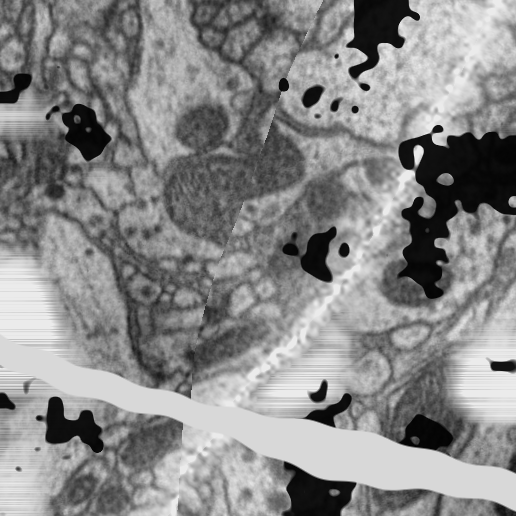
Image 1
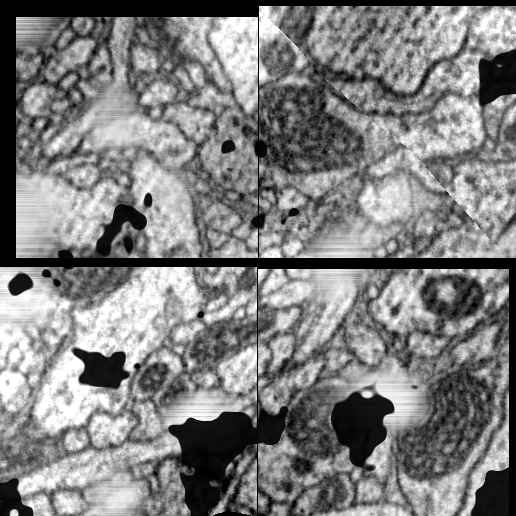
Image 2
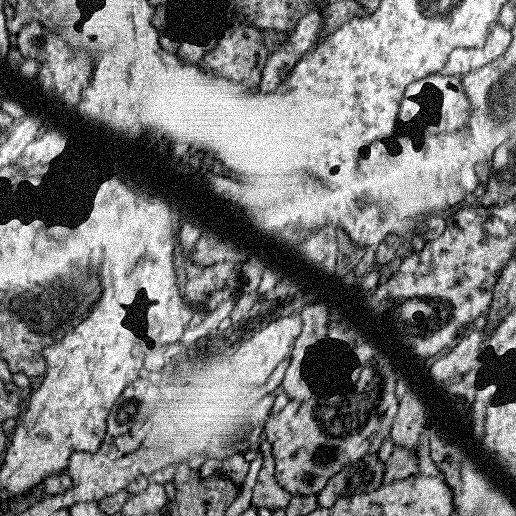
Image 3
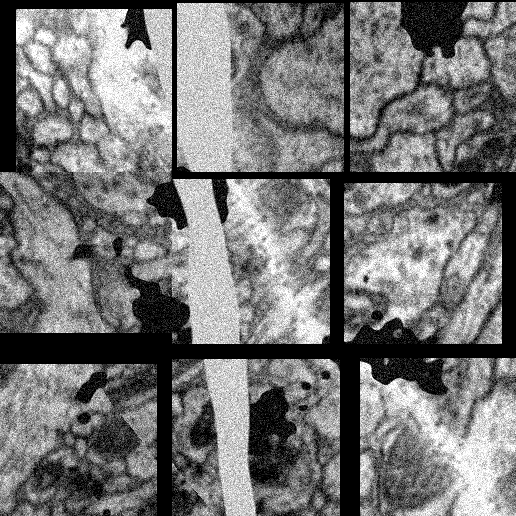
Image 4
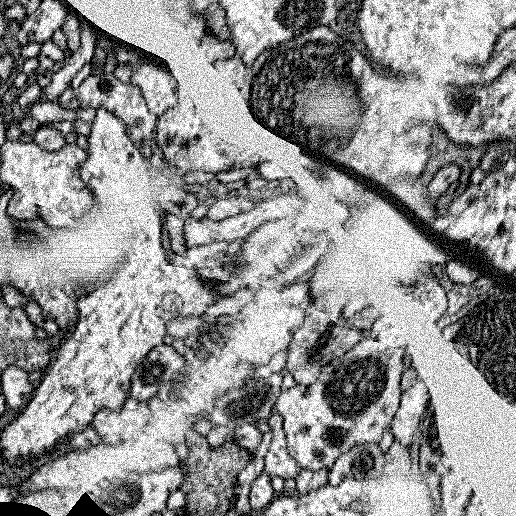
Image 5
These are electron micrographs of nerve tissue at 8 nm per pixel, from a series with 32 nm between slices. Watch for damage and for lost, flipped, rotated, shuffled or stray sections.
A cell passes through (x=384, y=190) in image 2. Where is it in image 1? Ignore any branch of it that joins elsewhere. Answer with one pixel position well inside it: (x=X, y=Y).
(x=350, y=220)

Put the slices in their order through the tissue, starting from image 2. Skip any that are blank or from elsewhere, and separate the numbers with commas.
2, 3, 5, 1, 4

